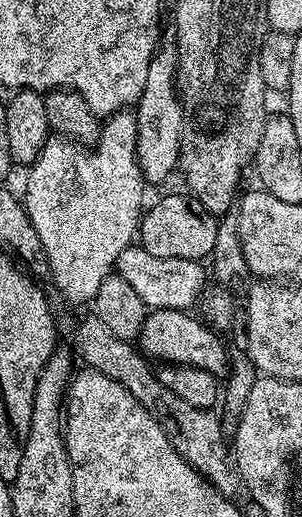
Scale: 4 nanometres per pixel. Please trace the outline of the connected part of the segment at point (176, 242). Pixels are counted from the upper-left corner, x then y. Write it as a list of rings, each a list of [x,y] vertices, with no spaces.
[[[183,194],[164,195],[145,210],[138,232],[139,246],[144,247],[146,253],[154,253],[154,257],[207,260],[214,249],[217,216],[208,212],[191,194]]]

